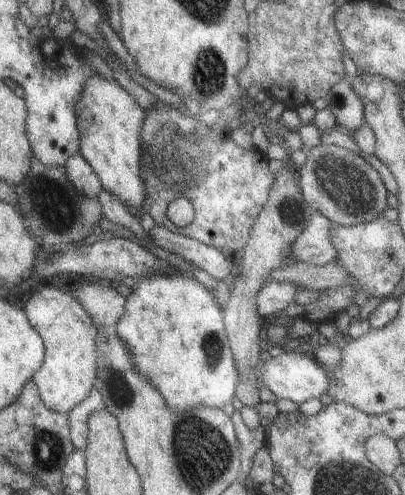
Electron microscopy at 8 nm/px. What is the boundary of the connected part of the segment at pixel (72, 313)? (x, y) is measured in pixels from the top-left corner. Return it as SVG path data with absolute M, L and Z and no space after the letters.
M45 283L45 287L35 289L31 295L25 295L19 303L21 303L27 323L39 335L39 339L45 347L45 357L43 357L41 365L35 369L35 373L31 373L33 385L39 393L39 401L47 409L67 415L71 411L71 407L75 407L79 401L83 401L93 391L93 381L95 381L95 341L93 341L93 337L97 333L97 327L93 327L91 319L87 317L87 313L81 309L79 301L71 293L49 287L47 283Z

